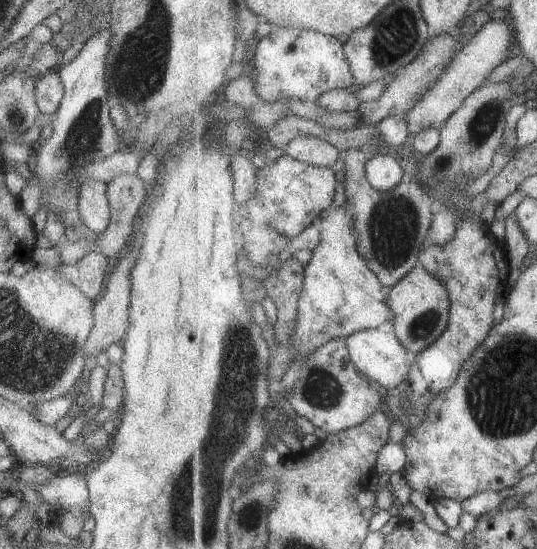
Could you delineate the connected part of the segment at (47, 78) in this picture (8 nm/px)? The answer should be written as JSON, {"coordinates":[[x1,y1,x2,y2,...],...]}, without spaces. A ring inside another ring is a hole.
{"coordinates":[[45,72,39,75,39,78,35,78,33,94,39,112,51,117,54,116,59,107,61,96,63,96,63,86,58,74]]}

